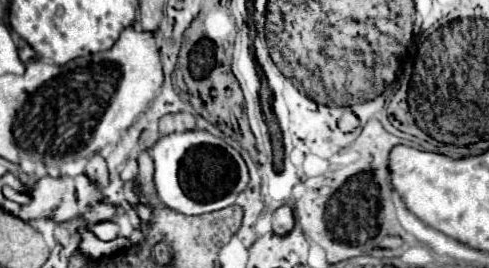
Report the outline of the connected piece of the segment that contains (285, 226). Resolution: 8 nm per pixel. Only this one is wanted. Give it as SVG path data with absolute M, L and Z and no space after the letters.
M289 205L279 207L273 215L271 215L271 225L273 225L273 233L283 237L287 235L293 227L295 227L295 219L293 219L293 209Z

